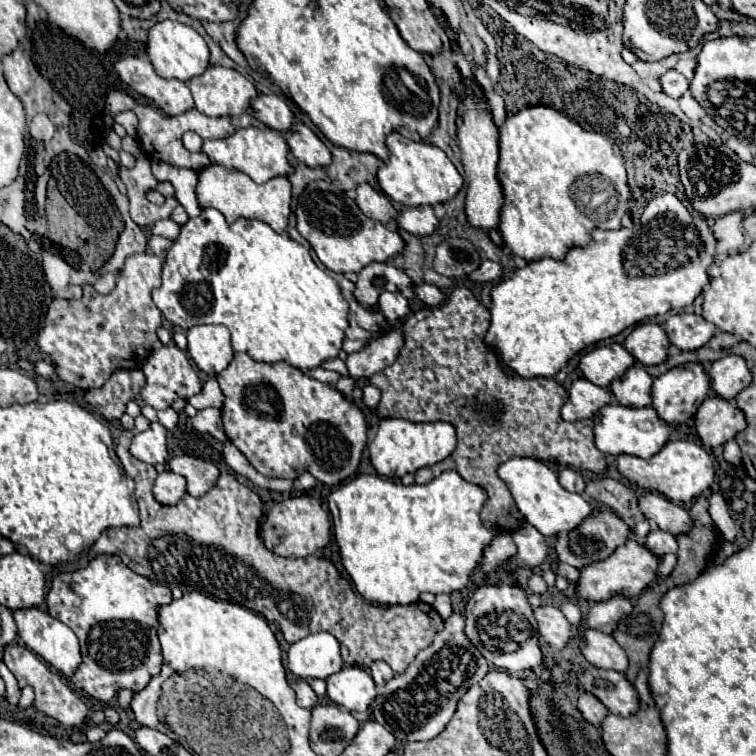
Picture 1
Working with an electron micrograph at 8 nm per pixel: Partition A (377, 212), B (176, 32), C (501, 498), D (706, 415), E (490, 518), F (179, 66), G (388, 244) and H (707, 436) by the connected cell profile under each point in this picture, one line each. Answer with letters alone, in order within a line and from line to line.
A
B F
C E
D H
G

